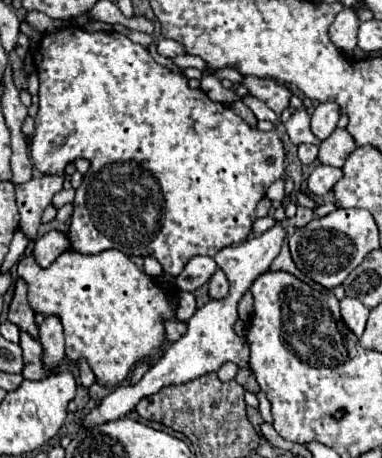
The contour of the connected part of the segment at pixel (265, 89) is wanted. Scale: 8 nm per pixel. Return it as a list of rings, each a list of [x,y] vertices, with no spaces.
[[[244,76],[244,82],[242,82],[248,92],[262,100],[268,108],[272,108],[276,114],[280,114],[284,108],[288,108],[288,102],[290,102],[290,92],[276,84],[274,80],[264,80],[264,78],[256,78],[256,76]]]

